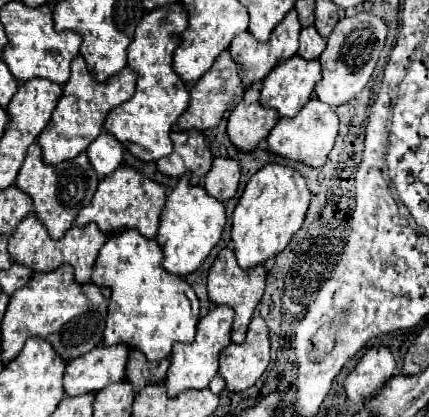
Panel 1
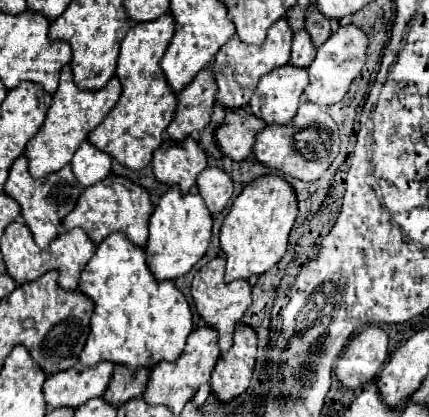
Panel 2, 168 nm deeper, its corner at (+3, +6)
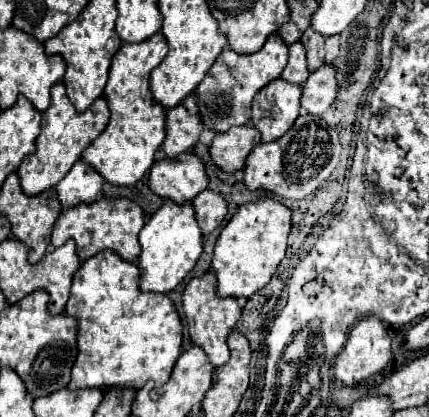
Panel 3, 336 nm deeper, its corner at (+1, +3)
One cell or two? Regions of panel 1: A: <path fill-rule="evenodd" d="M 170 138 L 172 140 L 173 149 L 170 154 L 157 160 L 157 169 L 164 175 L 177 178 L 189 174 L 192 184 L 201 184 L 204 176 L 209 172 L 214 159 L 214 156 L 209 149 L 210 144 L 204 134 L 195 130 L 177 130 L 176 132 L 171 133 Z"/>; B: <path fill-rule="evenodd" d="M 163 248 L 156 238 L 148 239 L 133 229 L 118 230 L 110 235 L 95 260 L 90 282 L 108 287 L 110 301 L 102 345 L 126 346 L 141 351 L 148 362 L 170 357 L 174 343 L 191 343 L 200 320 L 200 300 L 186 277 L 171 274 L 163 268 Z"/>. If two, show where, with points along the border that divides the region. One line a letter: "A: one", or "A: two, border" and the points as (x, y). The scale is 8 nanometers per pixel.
A: one
B: one

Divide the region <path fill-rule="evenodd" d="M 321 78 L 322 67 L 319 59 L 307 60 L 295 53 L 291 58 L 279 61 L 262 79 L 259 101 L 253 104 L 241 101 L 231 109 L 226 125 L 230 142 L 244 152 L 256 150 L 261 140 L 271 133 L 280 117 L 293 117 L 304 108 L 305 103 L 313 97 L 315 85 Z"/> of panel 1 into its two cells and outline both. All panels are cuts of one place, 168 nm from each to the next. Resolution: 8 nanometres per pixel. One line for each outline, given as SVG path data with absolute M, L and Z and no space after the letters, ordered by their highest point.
M295 53L291 58L279 61L271 72L262 79L261 98L258 102L266 108L273 108L280 117L293 117L304 108L306 102L314 95L315 85L322 78L322 67L319 59L304 59Z
M241 101L230 112L226 125L228 138L238 150L244 152L256 150L280 118L275 109L266 108L260 102L247 104Z

